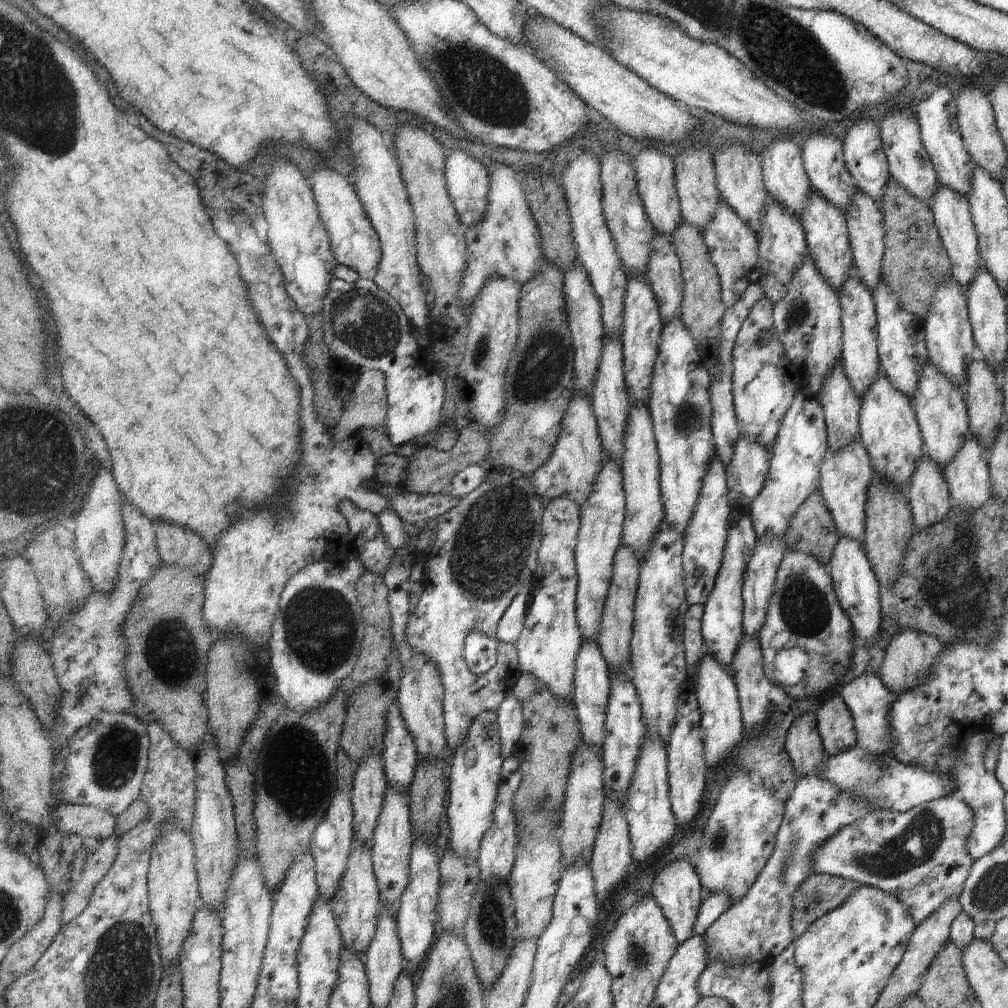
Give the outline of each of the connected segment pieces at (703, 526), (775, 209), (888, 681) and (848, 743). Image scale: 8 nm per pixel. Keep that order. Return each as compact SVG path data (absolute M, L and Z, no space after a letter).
M717 456L710 460L698 494L694 512L690 517L688 534L684 536L684 577L687 588L687 606L704 605L714 585L726 541L730 512L727 504L727 487L724 465Z
M770 200L765 202L765 214L761 216L759 230L755 233L757 239L757 270L760 275L757 276L757 284L763 290L763 294L771 304L777 304L781 296L787 292L787 284L795 272L795 268L801 264L801 260L808 254L805 244L800 220L789 210L785 210L779 202Z
M903 629L893 635L887 643L881 666L875 675L891 694L910 691L926 679L941 649L941 643L935 637L919 631Z
M833 697L823 703L814 712L814 724L820 736L822 750L827 752L827 758L832 757L856 744L854 722L849 709L840 697Z

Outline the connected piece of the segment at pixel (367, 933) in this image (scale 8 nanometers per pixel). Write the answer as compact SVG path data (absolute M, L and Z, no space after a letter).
M361 844L353 846L351 860L347 864L345 876L341 878L339 890L332 899L332 908L337 925L342 933L345 946L366 959L367 948L377 932L377 914L379 911L381 890L374 870L373 852L371 848L361 848Z

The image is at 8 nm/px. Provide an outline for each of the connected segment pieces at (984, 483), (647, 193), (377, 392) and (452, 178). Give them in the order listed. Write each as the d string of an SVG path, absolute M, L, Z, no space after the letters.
M969 435L953 460L942 468L953 506L973 512L990 497L987 453L988 450Z
M649 148L645 149L645 152L639 152L633 164L636 168L638 191L641 200L644 200L645 210L648 212L649 218L656 230L672 242L673 232L679 228L679 224L684 220L680 207L680 196L676 189L674 159L655 148Z
M364 370L354 386L353 398L343 404L335 434L338 441L356 437L363 429L385 427L388 409L386 376L381 371Z
M464 152L447 153L448 191L464 225L475 228L488 214L490 174L479 160Z

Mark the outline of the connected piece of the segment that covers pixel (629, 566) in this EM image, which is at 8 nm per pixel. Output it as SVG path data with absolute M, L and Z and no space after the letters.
M622 544L616 554L612 587L608 594L604 622L601 622L601 634L597 641L605 662L609 665L610 676L613 679L625 679L628 674L633 678L631 672L632 638L636 622L636 600L640 588L640 565L641 560L633 552L633 549Z

